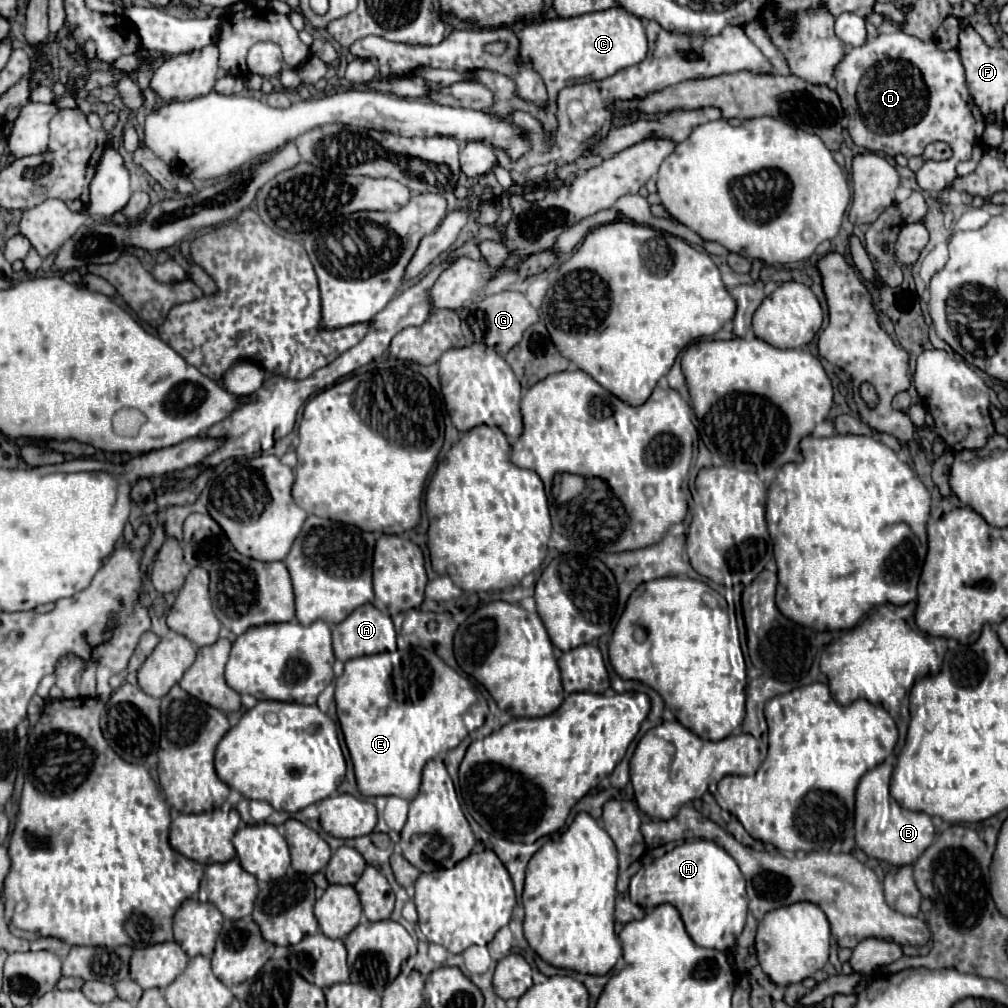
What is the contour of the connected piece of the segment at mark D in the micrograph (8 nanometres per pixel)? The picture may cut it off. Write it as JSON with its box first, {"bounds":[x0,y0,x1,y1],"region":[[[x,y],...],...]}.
{"bounds":[836,34,976,194],"region":[[[878,34],[876,38],[868,40],[864,46],[852,48],[844,60],[836,66],[836,92],[842,100],[844,114],[848,118],[848,132],[856,146],[868,148],[872,152],[884,152],[890,156],[904,154],[922,156],[924,148],[934,140],[944,140],[952,146],[954,156],[946,162],[924,162],[918,172],[918,184],[922,190],[932,194],[950,186],[956,176],[956,162],[970,160],[972,148],[976,142],[976,116],[970,104],[970,94],[964,82],[964,68],[956,50],[940,50],[934,40],[922,42],[910,34]]]}

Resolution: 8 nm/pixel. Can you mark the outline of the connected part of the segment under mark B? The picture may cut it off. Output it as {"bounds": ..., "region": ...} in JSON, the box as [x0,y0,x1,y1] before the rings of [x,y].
{"bounds":[854,762,934,866],"region":[[[882,762],[874,770],[866,772],[858,784],[854,820],[856,846],[870,858],[884,860],[890,866],[908,866],[918,860],[922,850],[926,850],[926,846],[930,846],[930,842],[934,840],[934,824],[928,814],[906,810],[898,806],[898,802],[894,802],[894,798],[890,796],[890,776],[892,766],[888,762]]]}

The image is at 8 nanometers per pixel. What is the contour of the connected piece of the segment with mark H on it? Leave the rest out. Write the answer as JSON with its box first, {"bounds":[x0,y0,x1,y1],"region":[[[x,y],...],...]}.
{"bounds":[628,840,748,952],"region":[[[688,840],[649,865],[632,877],[628,890],[631,901],[645,909],[672,904],[678,908],[686,932],[698,946],[722,952],[730,950],[746,924],[748,912],[746,882],[734,858],[716,842]]]}

